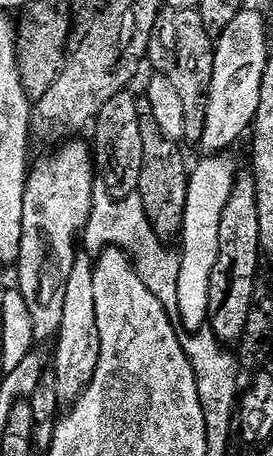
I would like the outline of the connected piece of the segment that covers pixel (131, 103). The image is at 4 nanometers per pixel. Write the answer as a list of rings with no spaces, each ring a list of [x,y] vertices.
[[[127,90],[116,94],[104,110],[100,110],[98,119],[93,121],[94,140],[92,139],[92,159],[97,179],[101,187],[112,194],[114,200],[123,200],[135,195],[140,182],[140,170],[144,166],[144,142],[140,139],[140,113],[137,95]]]

